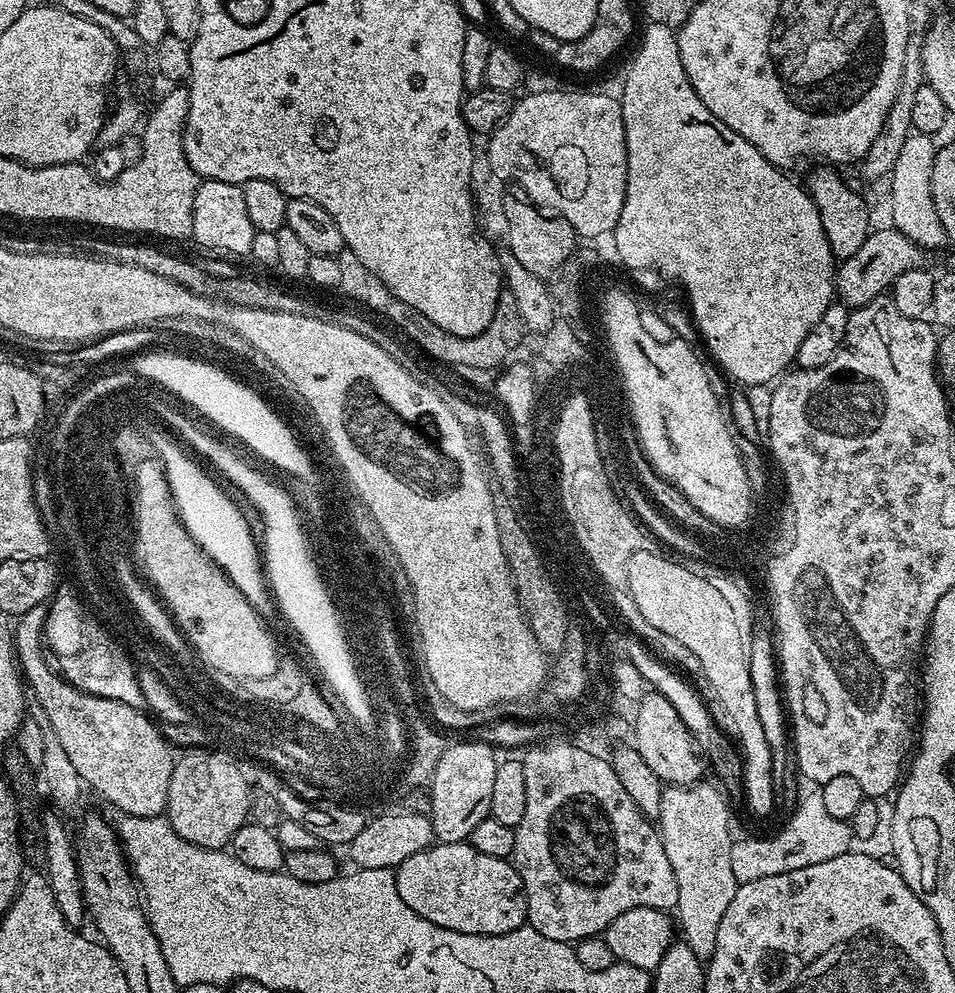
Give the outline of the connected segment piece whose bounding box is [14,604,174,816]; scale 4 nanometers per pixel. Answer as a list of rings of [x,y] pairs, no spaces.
[[[39,604],[34,610],[26,610],[26,614],[18,617],[14,624],[14,652],[18,657],[18,668],[30,689],[31,695],[44,705],[50,718],[50,726],[54,726],[54,734],[58,734],[58,742],[62,742],[62,750],[74,762],[74,770],[81,781],[88,784],[100,796],[105,796],[124,816],[160,816],[168,806],[168,787],[172,777],[174,755],[168,749],[164,736],[147,720],[141,709],[131,708],[117,700],[107,700],[101,696],[91,696],[88,692],[78,690],[69,684],[59,671],[54,670],[49,657],[43,656],[44,623],[48,610]]]

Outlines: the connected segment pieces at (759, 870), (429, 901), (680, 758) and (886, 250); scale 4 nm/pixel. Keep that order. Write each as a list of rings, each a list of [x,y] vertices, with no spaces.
[[[806,779],[799,783],[796,788],[796,813],[777,836],[769,840],[737,839],[733,843],[730,861],[737,885],[754,882],[758,878],[770,878],[774,874],[786,874],[790,870],[802,870],[802,866],[814,866],[814,862],[838,858],[838,854],[853,847],[854,837],[849,821],[830,818],[822,802],[822,785]]]
[[[467,842],[437,843],[425,852],[406,858],[406,862],[402,862],[400,867],[395,869],[395,874],[396,889],[402,902],[406,902],[406,906],[410,906],[410,910],[414,910],[422,918],[443,928],[475,936],[497,936],[503,932],[512,932],[525,923],[526,897],[515,867],[508,860],[490,858],[490,854],[474,850]]]
[[[651,690],[645,691],[638,706],[634,731],[636,731],[635,749],[665,785],[689,786],[701,779],[700,764],[692,757],[692,748],[694,752],[692,733],[688,731],[682,718],[678,718],[678,710],[674,710],[674,706],[670,706],[670,702],[662,698],[662,694]]]
[[[898,229],[869,231],[866,242],[850,258],[839,261],[834,272],[834,292],[839,303],[849,309],[861,308],[866,302],[885,295],[892,285],[907,277],[924,260],[925,249],[915,244]]]

